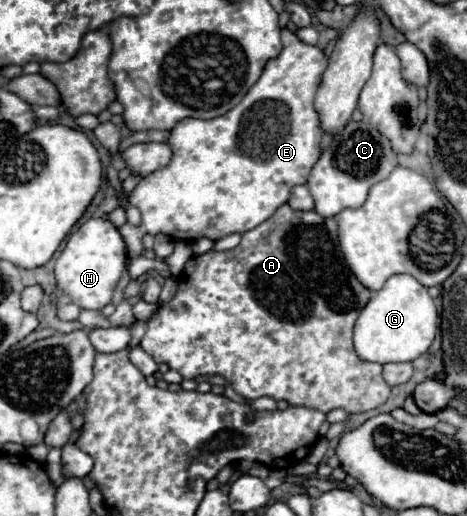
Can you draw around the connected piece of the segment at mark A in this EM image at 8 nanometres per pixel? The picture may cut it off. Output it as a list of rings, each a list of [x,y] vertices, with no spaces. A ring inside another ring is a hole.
[[[292,210],[292,218],[288,218],[288,222],[280,222],[280,226],[276,226],[276,230],[272,230],[272,234],[264,234],[264,238],[260,238],[260,242],[252,242],[252,246],[236,246],[234,250],[226,250],[226,252],[210,250],[206,254],[190,258],[184,268],[184,280],[180,280],[180,284],[178,284],[176,296],[168,304],[160,306],[156,310],[156,314],[148,320],[148,330],[144,334],[144,338],[140,340],[140,346],[156,360],[156,364],[168,364],[182,378],[196,378],[196,376],[208,376],[208,374],[224,376],[224,380],[236,390],[236,394],[240,394],[248,402],[262,398],[262,396],[270,396],[274,400],[286,400],[292,406],[308,406],[308,408],[316,408],[322,412],[330,412],[334,408],[344,408],[350,414],[358,414],[364,410],[378,408],[390,396],[390,386],[382,378],[382,364],[360,360],[358,354],[354,352],[354,344],[352,344],[354,322],[356,322],[360,310],[368,304],[370,296],[372,296],[372,292],[358,282],[358,278],[350,272],[350,268],[346,268],[344,254],[338,244],[336,220],[324,218],[324,216],[316,214],[314,210],[308,210],[308,212]]]

